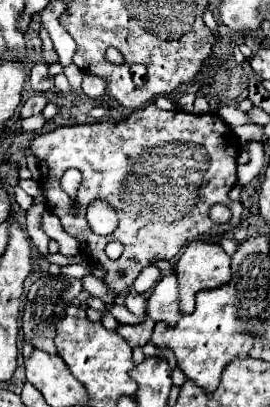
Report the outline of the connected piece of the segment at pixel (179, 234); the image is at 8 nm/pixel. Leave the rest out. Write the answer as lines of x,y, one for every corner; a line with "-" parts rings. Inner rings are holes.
148,104
148,106
144,106
144,108
140,108
140,110
134,110
124,122
114,122
114,120
110,120
110,122
94,122
94,124
78,124
78,126
60,126
60,128
56,128
56,130
52,130
52,132
44,132
44,134
38,134
38,136
34,136
32,140
30,140
30,152
38,158
38,164
42,166
42,178
40,178
40,184
42,184
42,190
44,190
44,196
46,196
46,204
48,204
48,210
52,212
52,214
56,214
58,218
60,218
60,222
62,222
62,226
64,226
64,230
70,234
70,236
74,236
78,242
80,242
80,250
82,250
82,254
86,256
86,258
94,258
98,264
102,264
106,270
108,270
108,274
106,274
106,284
110,286
110,288
114,288
116,292
122,292
122,290
126,290
126,288
130,288
132,286
132,282
138,278
138,274
140,274
140,270
144,268
144,266
148,266
154,258
164,258
164,260
170,260
180,248
184,248
184,244
188,242
188,240
196,240
196,236
200,236
200,234
208,234
208,236
214,236
214,234
224,234
224,232
228,232
228,230
232,230
238,222
240,222
240,216
242,216
242,204
240,202
230,202
230,198
228,198
228,192
230,192
230,188
236,184
236,156
238,156
238,140
234,138
234,134
232,134
232,130
222,122
222,118
218,118
216,114
188,114
188,112
184,112
184,110
160,110
160,108
156,108
154,104
-
126,156
130,156
130,160
132,160
132,164
126,164
-
66,168
78,168
80,172
82,172
82,184
80,184
80,190
78,190
78,196
76,196
76,202
72,202
62,190
60,190
60,178
62,178
62,172
66,170
-
94,198
104,198
106,202
110,202
110,206
114,206
116,210
118,210
118,220
120,220
120,224
118,224
118,228
112,232
112,234
108,234
108,236
98,236
98,234
92,234
92,230
90,230
90,226
86,224
86,218
84,218
84,212
86,212
86,206
88,206
88,202
90,200
94,200
-
214,204
224,204
224,206
228,206
230,208
230,212
232,212
232,218
230,218
230,222
226,222
226,224
218,224
218,222
214,222
212,218
210,218
210,208
214,206
-
72,206
78,206
78,214
76,214
76,218
72,218
72,214
70,214
70,208
-
114,240
118,240
118,242
122,242
124,244
124,252
122,252
122,256
118,258
118,260
110,260
108,256
106,256
106,252
104,252
104,246
108,244
108,242
114,242
-
118,270
122,270
124,272
124,278
118,274

